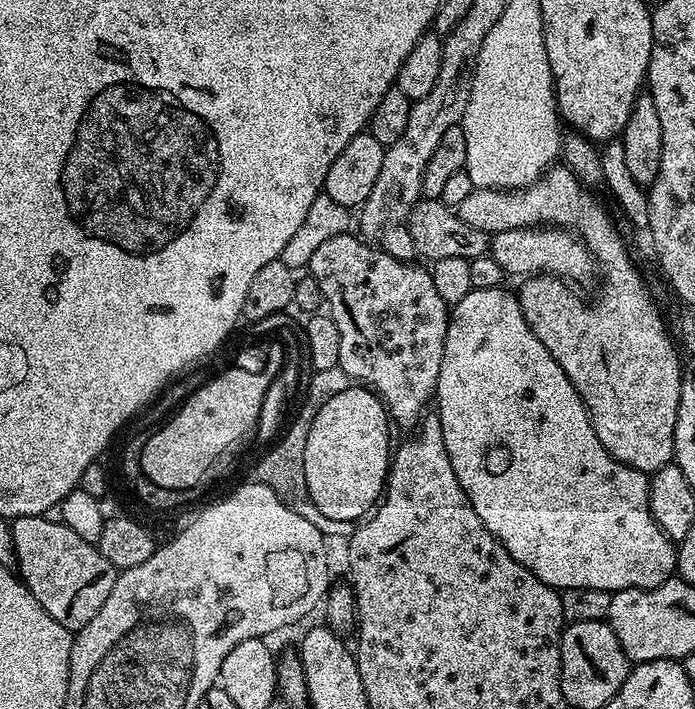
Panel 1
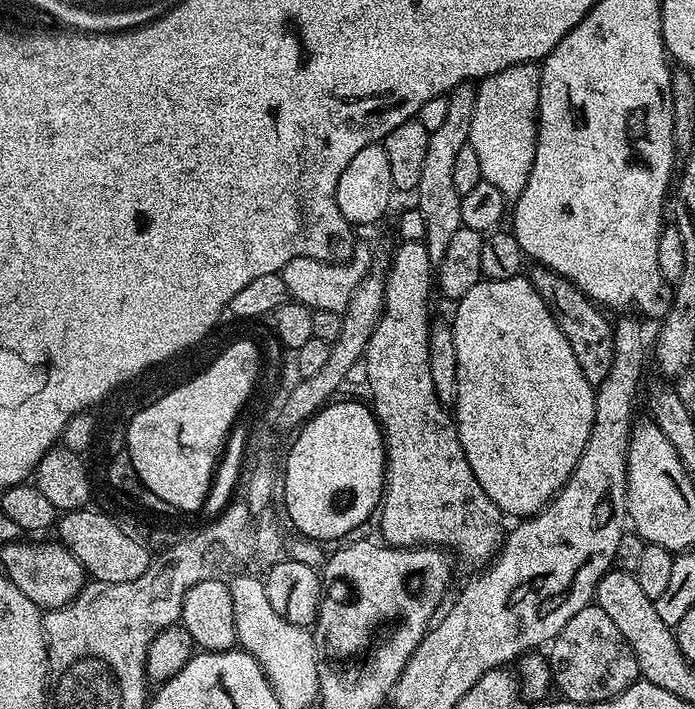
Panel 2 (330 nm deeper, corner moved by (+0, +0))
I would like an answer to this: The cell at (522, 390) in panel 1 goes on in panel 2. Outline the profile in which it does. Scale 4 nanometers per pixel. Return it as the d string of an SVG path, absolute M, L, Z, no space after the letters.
M521 274L505 280L485 280L470 290L455 305L456 317L450 320L454 350L458 350L458 398L454 405L454 423L460 439L462 450L466 454L466 462L470 462L470 470L474 470L474 478L482 485L482 490L490 494L490 498L500 508L501 513L508 512L515 518L527 518L544 509L544 505L559 492L560 487L568 481L568 475L574 470L578 458L582 458L582 450L586 450L586 442L590 442L590 434L594 426L594 402L596 389L586 382L586 374L582 374L582 366L578 366L578 358L574 358L574 350L570 350L570 342L566 342L566 334L558 330L558 322L546 310L546 302L534 290L531 279Z

